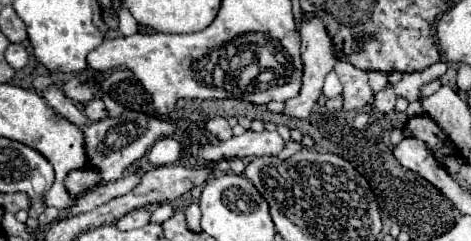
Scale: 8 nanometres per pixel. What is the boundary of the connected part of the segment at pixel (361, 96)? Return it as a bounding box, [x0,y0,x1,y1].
[335,60,373,110]

